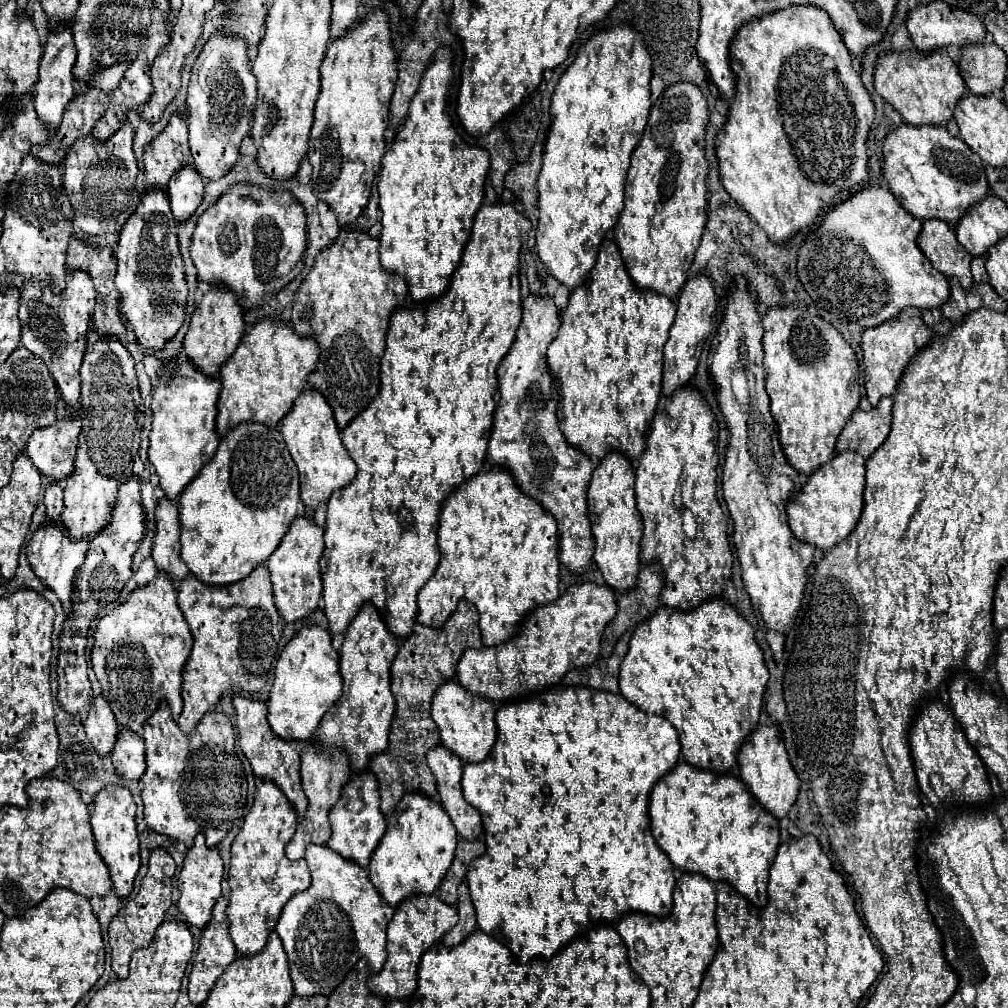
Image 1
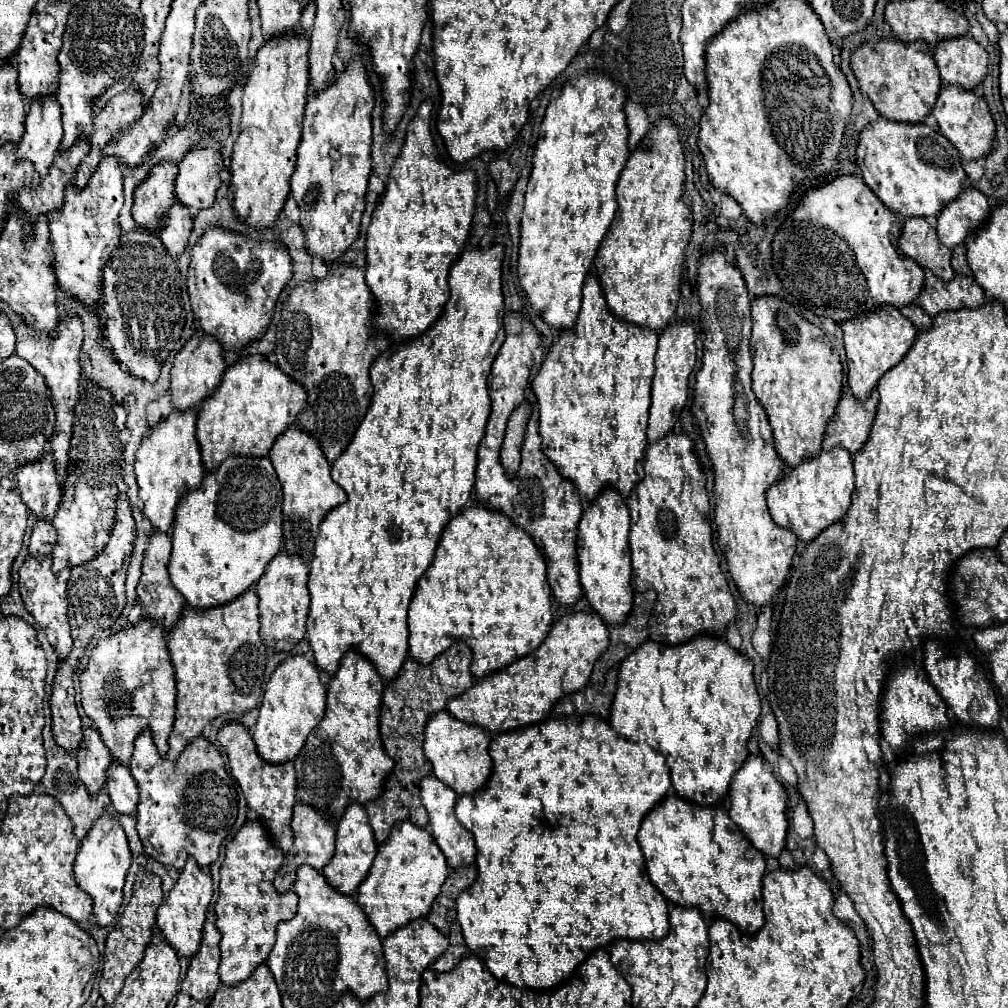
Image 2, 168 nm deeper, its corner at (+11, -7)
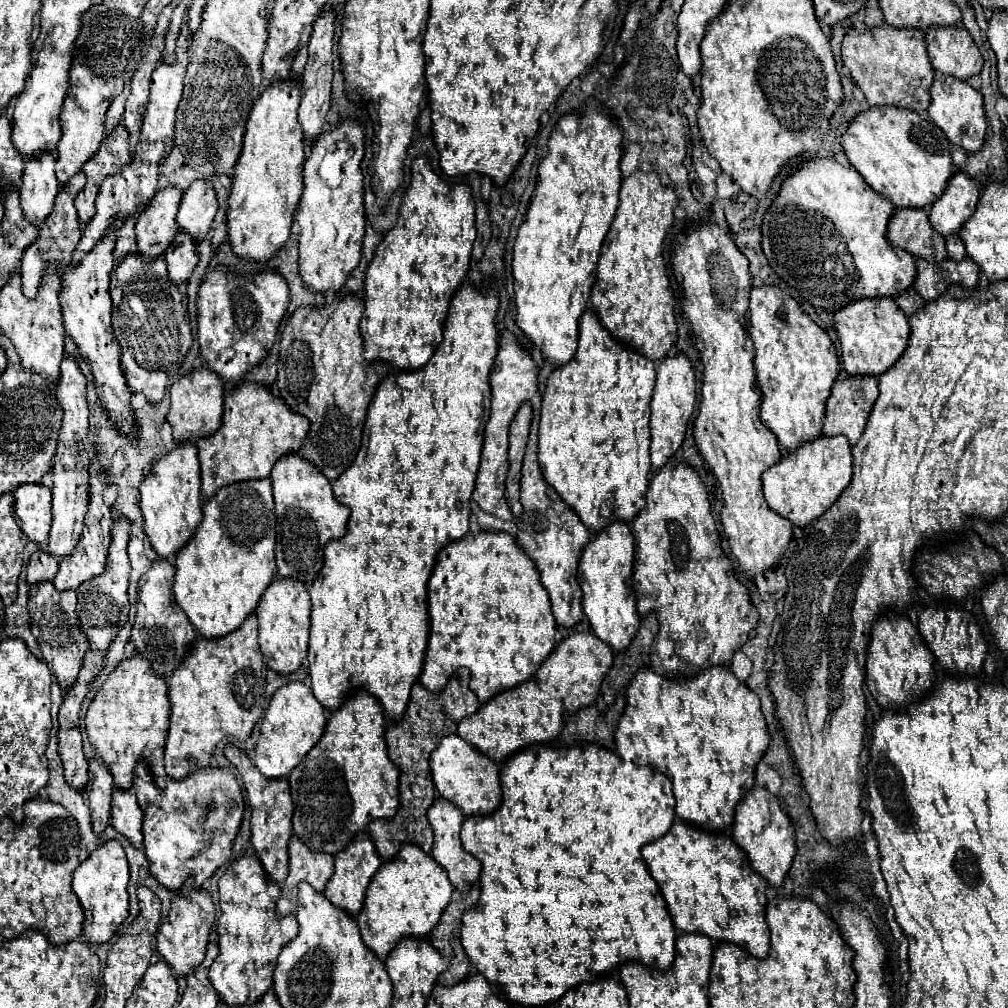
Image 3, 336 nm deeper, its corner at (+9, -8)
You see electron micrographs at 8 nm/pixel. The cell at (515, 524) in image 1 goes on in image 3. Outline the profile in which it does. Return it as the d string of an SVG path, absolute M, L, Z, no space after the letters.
M486 531L478 533L478 535L466 535L464 539L460 539L458 543L452 543L448 547L444 547L438 555L438 563L432 571L432 577L428 581L428 613L430 613L430 641L428 641L428 651L426 651L426 661L424 661L424 669L420 675L420 685L430 689L430 691L442 691L446 687L446 683L450 681L452 673L458 667L468 667L470 669L470 689L476 693L476 697L480 699L480 703L490 701L492 697L496 697L498 693L512 689L524 681L530 679L530 675L534 675L538 671L538 667L544 663L544 659L554 651L556 641L554 641L554 633L556 633L556 621L554 615L550 611L550 601L546 595L546 589L542 587L542 583L538 583L538 571L534 571L534 563L530 563L530 559L526 559L526 555L522 555L522 551L518 551L518 543L514 543L514 539L510 539L510 535L506 533L494 533L494 535L486 535Z

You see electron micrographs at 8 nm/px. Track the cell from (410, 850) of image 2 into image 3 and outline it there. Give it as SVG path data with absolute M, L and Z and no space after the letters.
M402 847L398 859L394 859L394 863L384 863L368 887L364 909L358 915L364 945L380 961L386 961L388 953L400 939L422 939L430 935L434 925L440 921L442 911L450 903L452 891L454 887L446 879L446 871L442 871L430 855L416 847Z

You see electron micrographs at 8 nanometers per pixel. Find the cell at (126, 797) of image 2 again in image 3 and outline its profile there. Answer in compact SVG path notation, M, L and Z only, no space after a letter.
M114 791L112 797L112 819L110 825L128 841L134 849L142 849L142 811L136 803L136 797L130 791Z

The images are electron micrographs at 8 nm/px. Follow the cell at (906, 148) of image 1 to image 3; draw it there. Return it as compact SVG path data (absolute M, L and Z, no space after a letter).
M870 107L862 113L858 113L848 129L842 135L842 149L854 165L854 169L860 171L864 181L878 191L882 197L890 199L894 207L918 207L924 209L926 205L932 205L936 195L946 189L948 179L952 177L952 157L950 157L950 141L942 133L940 127L936 127L930 119L924 119L916 111L900 109L900 107Z

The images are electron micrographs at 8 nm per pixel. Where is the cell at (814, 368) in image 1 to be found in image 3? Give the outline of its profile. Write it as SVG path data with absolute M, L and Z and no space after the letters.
M754 285L750 291L750 311L748 311L748 333L756 347L756 377L758 387L762 391L762 405L760 405L760 421L778 437L778 443L790 451L800 443L812 441L822 435L824 423L824 409L830 389L838 377L838 355L836 349L822 327L818 327L802 309L800 305L776 285Z

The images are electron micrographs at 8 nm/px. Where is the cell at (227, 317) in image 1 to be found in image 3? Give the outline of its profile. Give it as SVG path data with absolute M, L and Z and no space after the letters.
M198 371L198 373L188 373L186 377L174 381L170 389L170 411L166 421L172 427L172 437L176 443L186 443L186 441L198 441L202 437L208 437L218 431L222 423L222 411L224 411L224 383L214 375L214 371Z

